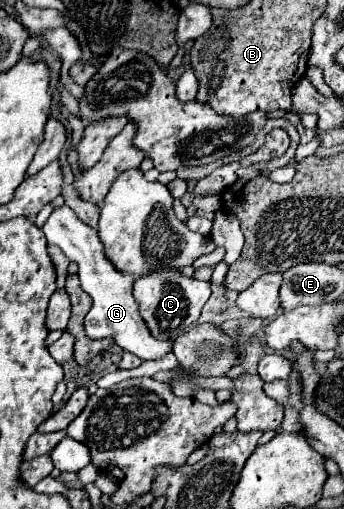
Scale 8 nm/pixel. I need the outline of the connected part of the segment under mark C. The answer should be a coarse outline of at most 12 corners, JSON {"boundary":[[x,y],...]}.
{"boundary":[[176,269],[136,279],[134,299],[156,339],[174,341],[210,297]]}

